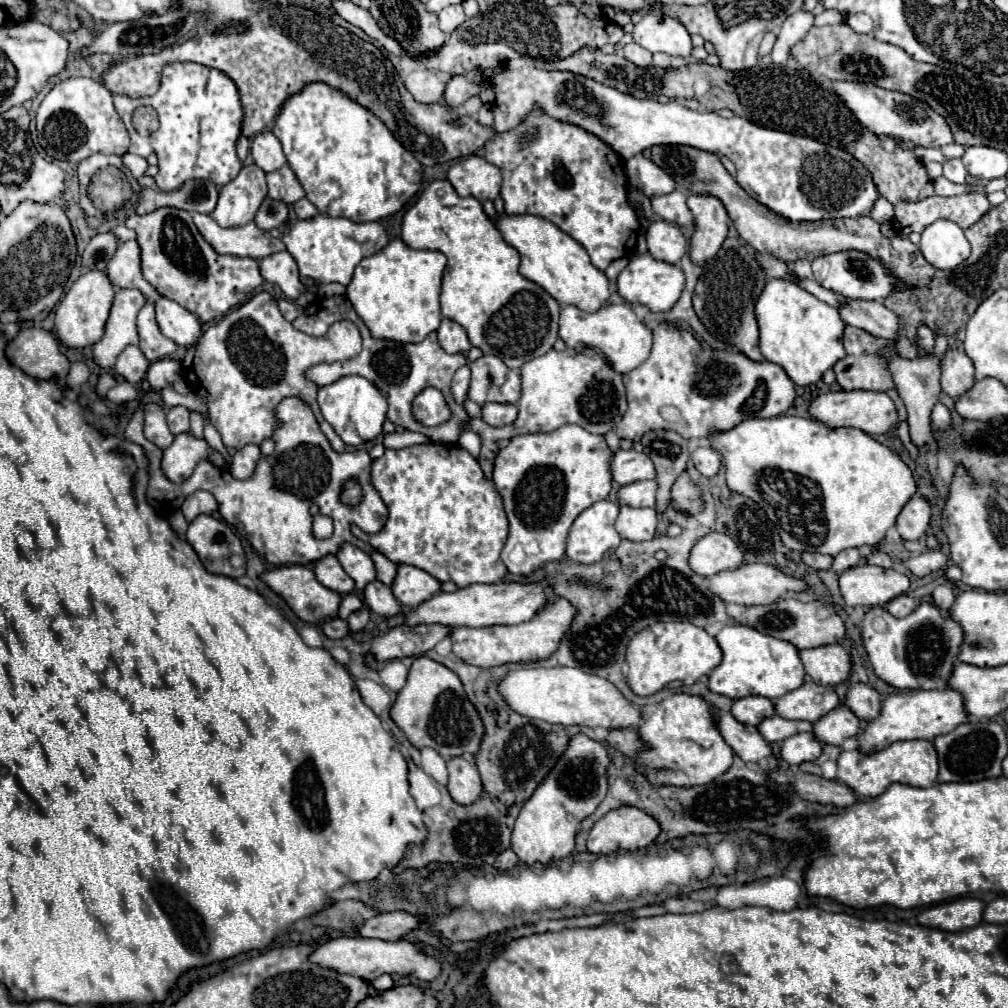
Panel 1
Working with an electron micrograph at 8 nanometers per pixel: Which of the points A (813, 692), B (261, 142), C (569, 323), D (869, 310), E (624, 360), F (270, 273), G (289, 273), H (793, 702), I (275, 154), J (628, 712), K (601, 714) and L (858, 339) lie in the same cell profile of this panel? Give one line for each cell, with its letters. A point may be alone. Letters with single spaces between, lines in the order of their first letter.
A H
B I
C E
D
F G
J K
L

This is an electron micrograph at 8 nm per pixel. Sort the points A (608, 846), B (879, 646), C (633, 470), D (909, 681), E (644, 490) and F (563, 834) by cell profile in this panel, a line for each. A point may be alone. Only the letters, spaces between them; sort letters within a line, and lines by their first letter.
A
B D
C
E
F

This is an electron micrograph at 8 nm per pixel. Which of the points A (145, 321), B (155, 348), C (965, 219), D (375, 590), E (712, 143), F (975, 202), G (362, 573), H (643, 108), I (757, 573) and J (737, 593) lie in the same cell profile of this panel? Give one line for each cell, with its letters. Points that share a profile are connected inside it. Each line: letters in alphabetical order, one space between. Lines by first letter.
A B
C F
D
E H
G
I J

